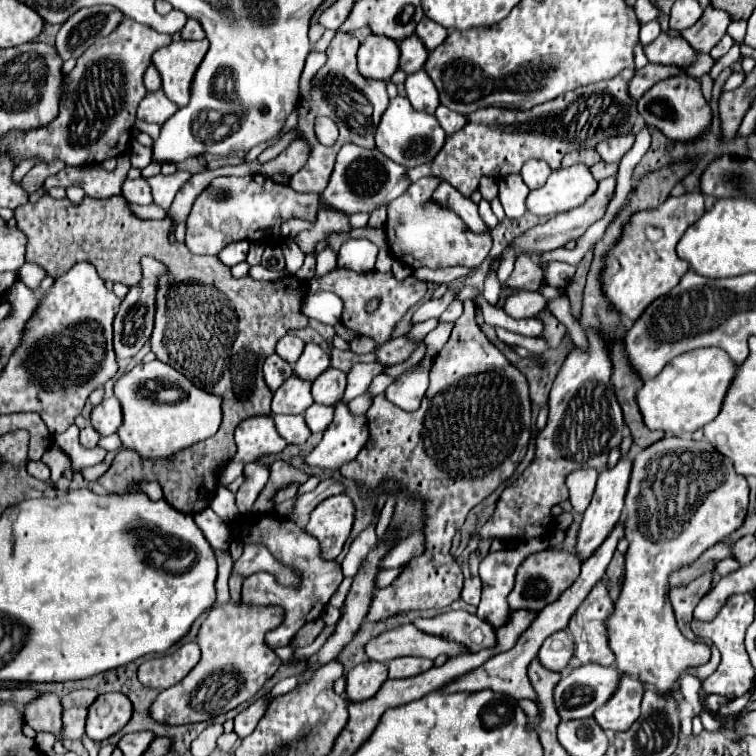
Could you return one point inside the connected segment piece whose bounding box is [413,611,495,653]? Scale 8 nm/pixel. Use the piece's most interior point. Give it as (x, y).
(462, 627)

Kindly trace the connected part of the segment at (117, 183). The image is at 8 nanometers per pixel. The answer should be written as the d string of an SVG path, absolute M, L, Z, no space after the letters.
M121 155L117 159L117 169L115 171L105 171L101 165L89 167L89 169L77 169L77 167L65 167L57 175L49 177L43 183L43 189L49 191L51 187L71 187L77 185L81 187L89 197L105 199L115 195L120 195L121 187L127 178L131 163L127 155Z

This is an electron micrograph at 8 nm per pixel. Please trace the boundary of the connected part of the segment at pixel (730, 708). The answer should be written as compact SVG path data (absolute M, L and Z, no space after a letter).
M755 687L752 688L749 692L747 692L743 697L737 697L731 705L727 705L727 707L721 707L721 715L731 715L731 713L739 713L739 711L743 711L745 709L745 705L749 703L752 695L754 694Z

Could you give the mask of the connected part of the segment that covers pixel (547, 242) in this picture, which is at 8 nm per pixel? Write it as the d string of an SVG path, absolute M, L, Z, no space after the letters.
M613 175L613 177L607 177L607 179L603 179L603 181L599 181L597 191L595 191L581 207L575 207L573 211L567 211L567 213L561 213L561 215L555 215L551 221L547 221L547 223L543 223L543 225L531 227L529 231L525 231L525 233L521 233L519 237L515 237L509 247L519 249L521 253L529 253L529 255L533 255L533 257L537 257L537 259L539 259L543 253L547 253L547 251L553 251L553 249L557 249L557 247L563 247L567 241L581 237L589 225L593 225L595 221L599 221L599 219L603 217L603 213L605 213L605 209L607 209L607 203L609 203L609 199L611 199L611 195L613 195L613 191L615 191L615 175Z

